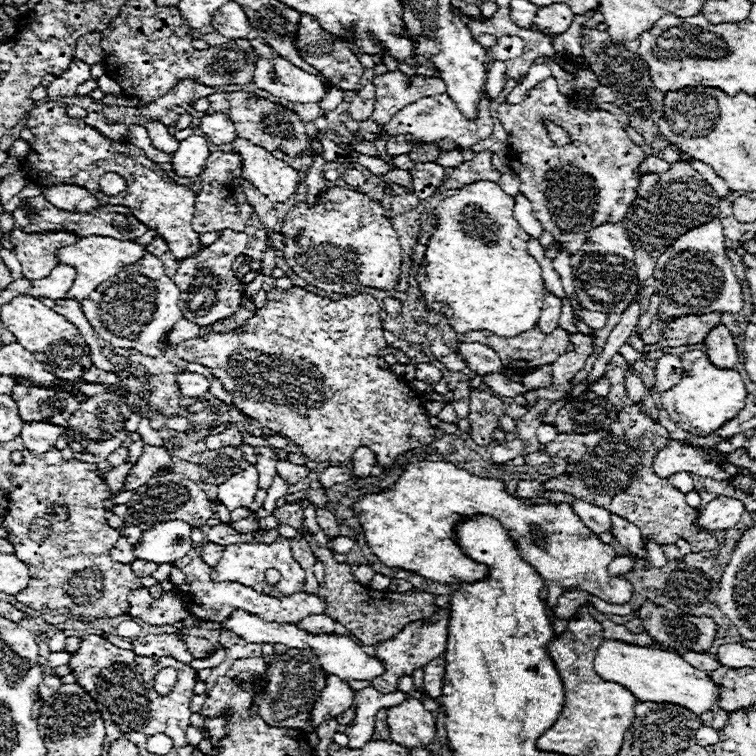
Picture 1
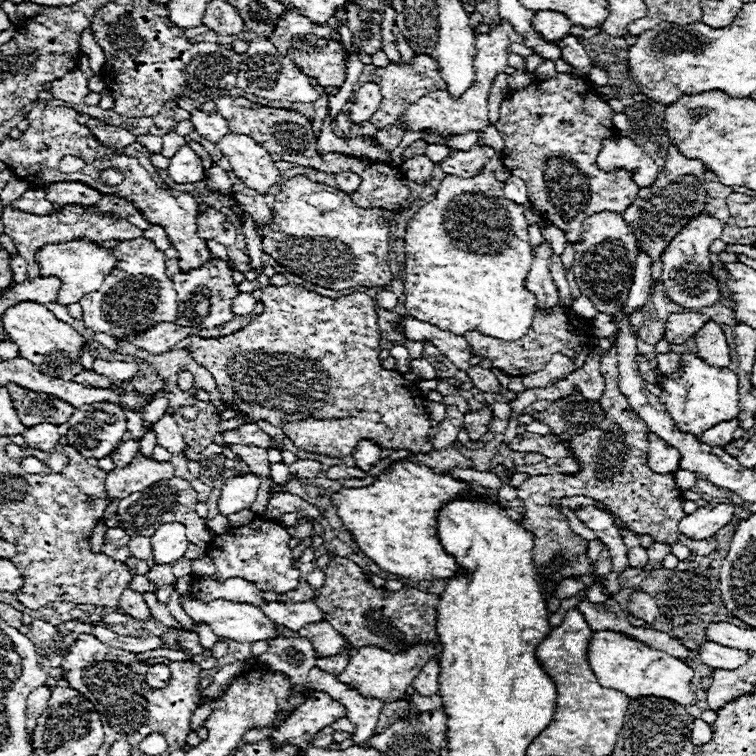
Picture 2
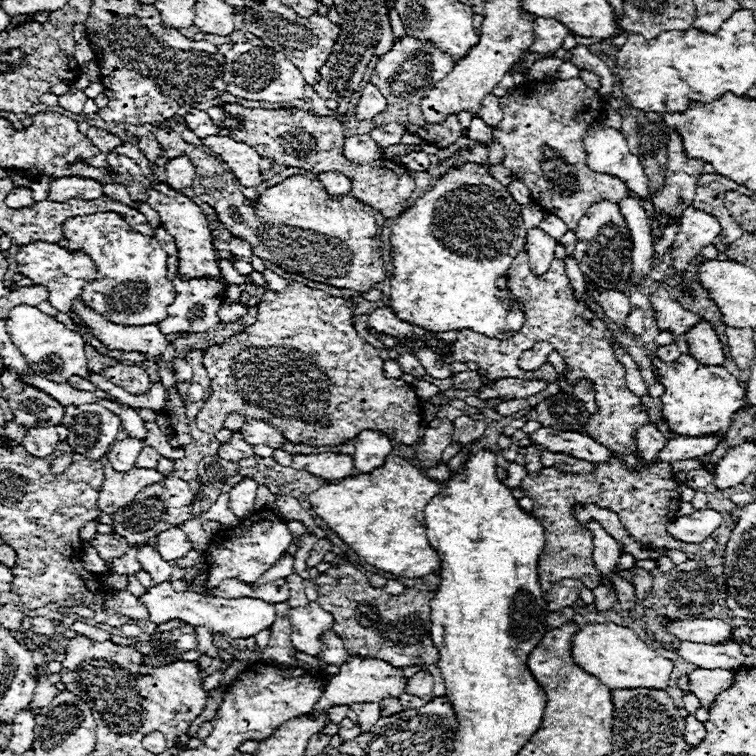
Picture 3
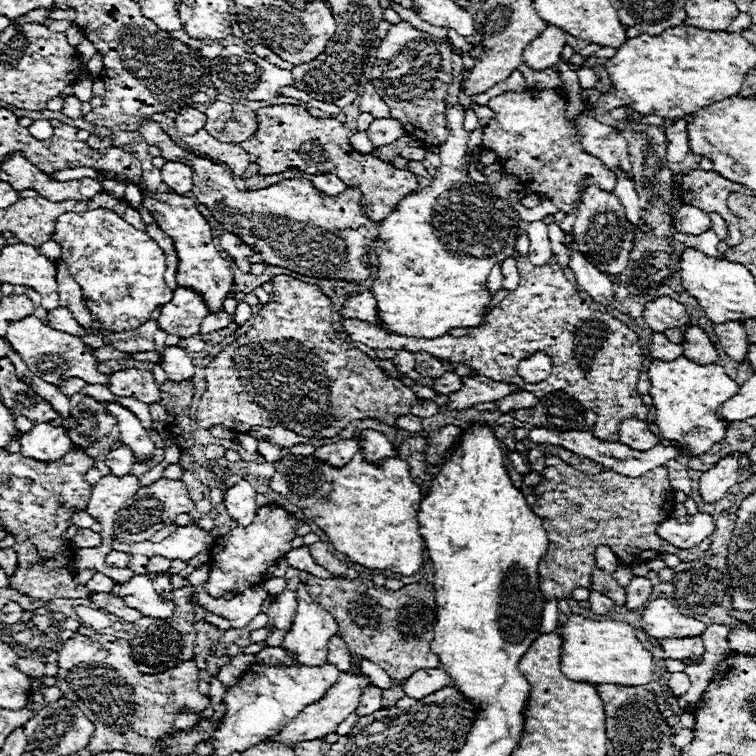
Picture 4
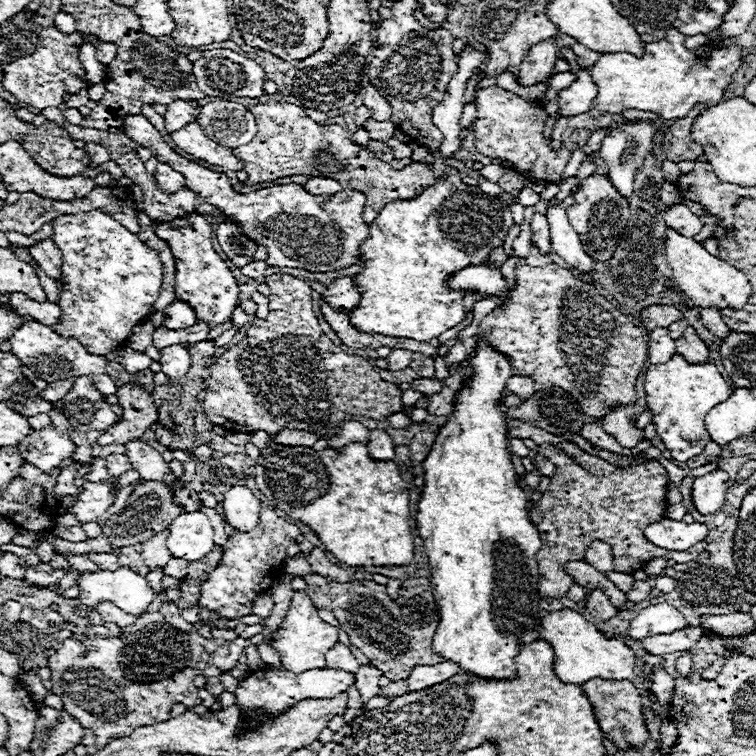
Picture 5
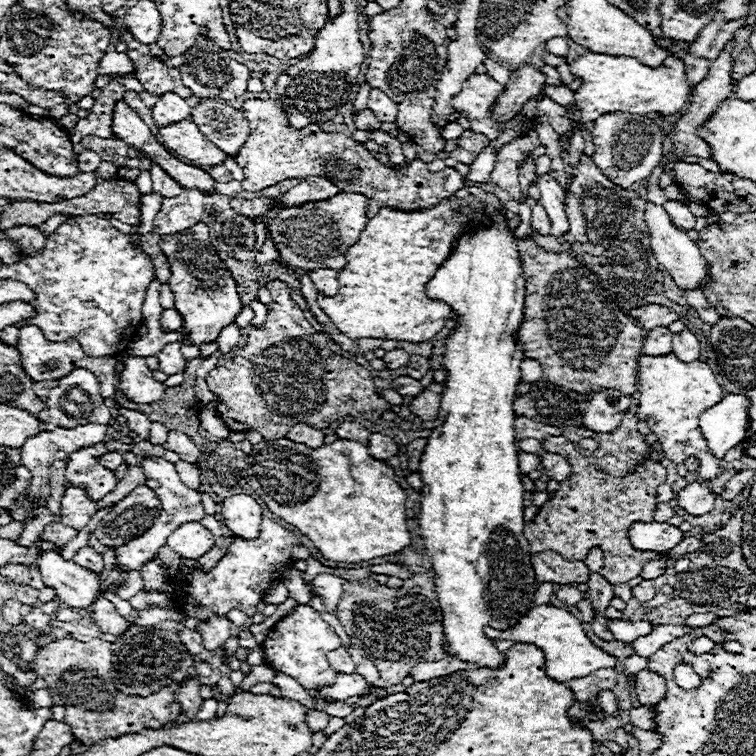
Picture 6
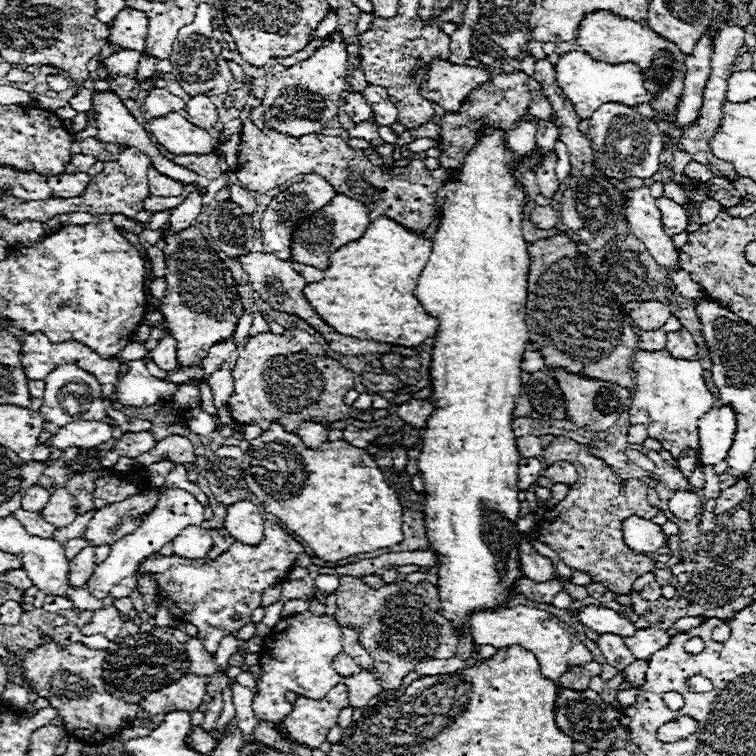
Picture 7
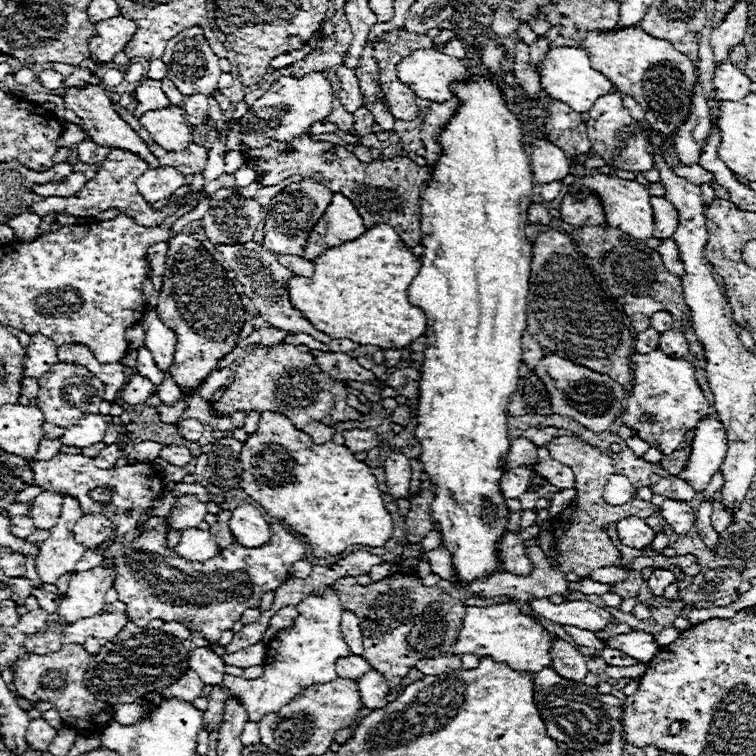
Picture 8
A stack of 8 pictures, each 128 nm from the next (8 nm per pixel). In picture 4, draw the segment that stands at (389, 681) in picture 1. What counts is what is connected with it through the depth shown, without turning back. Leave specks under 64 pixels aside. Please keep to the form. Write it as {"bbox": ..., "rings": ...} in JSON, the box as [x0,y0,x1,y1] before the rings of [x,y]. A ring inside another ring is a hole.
{"bbox":[266,672,368,746],"rings":[[[342,672],[340,674],[340,678],[338,678],[338,682],[324,694],[324,698],[322,700],[318,700],[318,702],[314,702],[314,704],[308,704],[296,718],[292,718],[278,734],[274,734],[272,738],[266,738],[266,742],[268,740],[272,740],[272,742],[280,742],[280,744],[286,744],[286,746],[296,746],[298,742],[306,742],[306,740],[322,740],[326,734],[330,734],[330,732],[334,732],[336,730],[336,726],[342,722],[342,720],[346,720],[354,710],[356,710],[356,706],[358,706],[358,700],[360,700],[360,696],[362,696],[362,688],[368,684],[368,676],[354,676],[354,674],[350,674],[350,672]]]}

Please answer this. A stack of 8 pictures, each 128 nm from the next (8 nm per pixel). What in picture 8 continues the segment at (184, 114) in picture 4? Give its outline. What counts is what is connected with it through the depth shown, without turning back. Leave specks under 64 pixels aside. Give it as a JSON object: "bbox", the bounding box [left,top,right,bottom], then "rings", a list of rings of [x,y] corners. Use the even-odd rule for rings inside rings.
{"bbox":[134,78,170,114],"rings":[[[144,78],[136,90],[134,90],[134,98],[136,98],[136,114],[144,114],[146,110],[158,110],[162,106],[170,106],[166,94],[160,88],[160,80],[152,80],[152,78]]]}

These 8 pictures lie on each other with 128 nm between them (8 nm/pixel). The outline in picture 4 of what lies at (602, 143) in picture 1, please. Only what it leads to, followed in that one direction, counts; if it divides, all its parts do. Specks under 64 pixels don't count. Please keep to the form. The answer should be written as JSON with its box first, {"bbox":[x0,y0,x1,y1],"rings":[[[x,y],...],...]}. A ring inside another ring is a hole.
{"bbox":[482,90,614,212],"rings":[[[560,90],[504,92],[494,96],[486,106],[494,112],[494,118],[482,132],[482,146],[496,152],[508,174],[534,186],[532,190],[536,194],[548,194],[558,210],[570,212],[576,206],[576,200],[582,200],[578,182],[586,174],[592,176],[590,184],[598,184],[610,192],[614,190],[614,172],[582,150],[574,122],[564,116],[568,100]]]}

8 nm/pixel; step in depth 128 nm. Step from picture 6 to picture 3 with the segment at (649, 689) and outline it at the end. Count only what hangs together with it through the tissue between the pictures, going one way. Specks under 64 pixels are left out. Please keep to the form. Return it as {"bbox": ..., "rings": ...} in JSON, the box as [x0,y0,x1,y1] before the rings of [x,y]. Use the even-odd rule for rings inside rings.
{"bbox":[688,668,734,708],"rings":[[[698,668],[692,674],[688,674],[688,688],[690,688],[690,692],[694,692],[698,696],[698,700],[702,702],[704,708],[710,708],[716,694],[726,690],[730,686],[732,678],[734,678],[732,670]]]}

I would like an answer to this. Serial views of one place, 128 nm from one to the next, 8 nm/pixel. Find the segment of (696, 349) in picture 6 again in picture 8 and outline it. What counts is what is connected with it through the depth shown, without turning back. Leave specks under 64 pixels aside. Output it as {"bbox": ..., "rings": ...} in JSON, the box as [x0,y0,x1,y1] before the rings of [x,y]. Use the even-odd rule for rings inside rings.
{"bbox":[658,330,688,358],"rings":[[[666,330],[660,334],[658,348],[672,358],[682,358],[688,352],[688,342],[680,330]]]}

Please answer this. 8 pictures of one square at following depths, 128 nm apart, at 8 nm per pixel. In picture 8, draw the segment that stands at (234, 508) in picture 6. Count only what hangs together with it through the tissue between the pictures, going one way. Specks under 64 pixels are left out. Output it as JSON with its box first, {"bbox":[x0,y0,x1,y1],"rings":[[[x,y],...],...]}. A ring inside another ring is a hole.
{"bbox":[228,504,272,548],"rings":[[[244,504],[232,512],[228,528],[234,540],[246,548],[264,546],[272,536],[270,524],[262,518],[262,512],[250,504]]]}

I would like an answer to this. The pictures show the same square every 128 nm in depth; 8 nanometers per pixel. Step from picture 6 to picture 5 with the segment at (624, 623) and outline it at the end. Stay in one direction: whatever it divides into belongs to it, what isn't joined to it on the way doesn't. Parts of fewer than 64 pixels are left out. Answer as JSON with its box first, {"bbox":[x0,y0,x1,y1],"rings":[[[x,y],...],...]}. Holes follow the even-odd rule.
{"bbox":[628,602,688,640],"rings":[[[662,602],[662,604],[652,604],[652,606],[644,608],[630,622],[628,636],[634,640],[642,640],[642,638],[648,638],[650,634],[666,634],[670,630],[680,630],[686,626],[688,624],[686,624],[684,616],[674,606]]]}

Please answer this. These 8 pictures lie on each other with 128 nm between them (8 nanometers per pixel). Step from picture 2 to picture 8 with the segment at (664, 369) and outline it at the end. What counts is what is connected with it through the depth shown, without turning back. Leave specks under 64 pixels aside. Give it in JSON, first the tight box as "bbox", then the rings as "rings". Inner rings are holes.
{"bbox":[634,328,658,352],"rings":[[[648,328],[648,330],[644,330],[644,332],[638,332],[636,334],[636,338],[634,338],[634,348],[636,350],[642,350],[642,352],[646,352],[646,350],[656,350],[658,348],[658,332],[654,330],[654,328]]]}

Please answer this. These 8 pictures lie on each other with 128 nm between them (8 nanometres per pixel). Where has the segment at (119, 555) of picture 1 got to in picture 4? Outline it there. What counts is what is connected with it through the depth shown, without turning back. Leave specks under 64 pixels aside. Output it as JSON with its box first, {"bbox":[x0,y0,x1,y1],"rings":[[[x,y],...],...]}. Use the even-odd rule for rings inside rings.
{"bbox":[72,528,102,548],"rings":[[[80,528],[76,532],[76,536],[72,538],[72,542],[76,542],[78,548],[96,548],[102,544],[102,538],[100,538],[100,534],[92,532],[90,528]]]}

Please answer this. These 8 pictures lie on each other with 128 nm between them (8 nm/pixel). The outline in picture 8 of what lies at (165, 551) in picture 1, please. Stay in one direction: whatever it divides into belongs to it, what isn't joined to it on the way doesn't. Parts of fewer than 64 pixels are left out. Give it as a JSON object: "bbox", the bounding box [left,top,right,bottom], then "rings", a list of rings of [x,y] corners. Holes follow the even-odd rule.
{"bbox":[174,528,220,562],"rings":[[[190,528],[182,532],[180,544],[174,548],[178,556],[188,562],[204,562],[220,554],[220,548],[210,532],[202,532],[198,528]]]}

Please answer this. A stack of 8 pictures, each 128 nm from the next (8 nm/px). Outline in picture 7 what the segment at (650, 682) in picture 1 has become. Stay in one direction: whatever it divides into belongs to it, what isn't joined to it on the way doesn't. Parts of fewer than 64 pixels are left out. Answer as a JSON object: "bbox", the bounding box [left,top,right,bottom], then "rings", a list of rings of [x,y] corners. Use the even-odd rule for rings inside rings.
{"bbox":[470,606,592,682],"rings":[[[512,606],[512,608],[500,608],[496,612],[490,610],[480,610],[474,612],[470,618],[470,636],[476,646],[494,646],[496,650],[500,648],[510,648],[510,646],[522,646],[526,650],[532,650],[536,654],[538,666],[542,670],[542,676],[550,678],[556,682],[562,672],[566,672],[568,664],[586,664],[592,662],[592,654],[584,648],[584,644],[578,640],[578,634],[574,628],[568,624],[560,622],[558,618],[550,616],[544,610],[528,608],[528,606]]]}

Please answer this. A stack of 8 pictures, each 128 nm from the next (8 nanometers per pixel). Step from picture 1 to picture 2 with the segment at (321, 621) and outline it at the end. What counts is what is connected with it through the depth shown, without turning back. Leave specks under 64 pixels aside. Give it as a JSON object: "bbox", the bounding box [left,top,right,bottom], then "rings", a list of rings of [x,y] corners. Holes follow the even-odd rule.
{"bbox":[277,622,346,658],"rings":[[[318,622],[314,626],[306,626],[297,632],[283,626],[277,626],[277,632],[285,637],[302,636],[302,638],[308,638],[316,650],[316,656],[320,656],[320,658],[336,656],[346,648],[344,636],[338,634],[328,622]]]}

